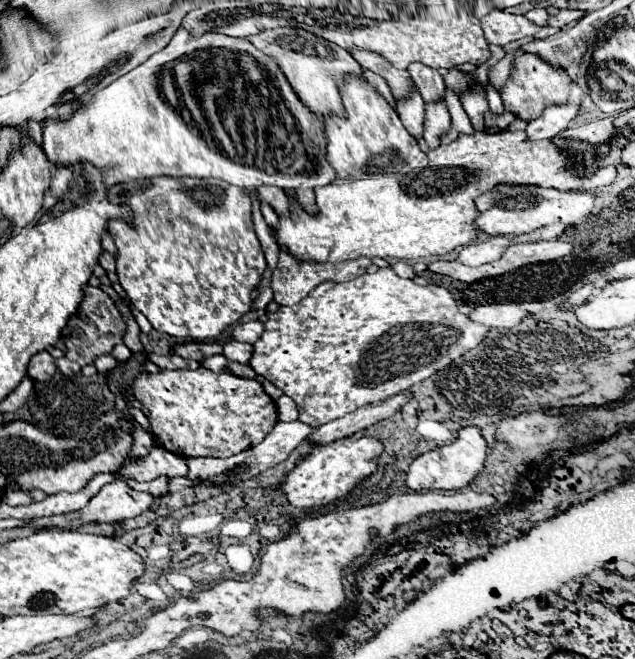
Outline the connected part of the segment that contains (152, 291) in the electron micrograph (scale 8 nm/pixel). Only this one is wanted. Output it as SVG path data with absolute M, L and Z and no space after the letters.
M142 178L136 182L126 182L126 184L114 184L106 190L106 196L112 204L126 204L132 210L134 216L134 224L124 222L124 220L112 220L108 222L108 232L114 238L114 244L118 248L116 252L116 274L120 280L120 286L124 288L124 292L128 294L128 298L132 300L132 304L150 320L150 324L154 326L154 330L162 332L162 334L170 334L170 336L178 336L178 338L194 338L194 340L204 340L204 338L214 338L220 332L224 332L226 328L230 328L232 324L240 322L240 318L250 312L252 308L252 290L258 288L262 272L266 268L266 260L264 260L264 252L260 248L260 242L254 234L254 226L252 226L252 212L250 212L250 198L246 190L240 190L238 186L232 186L228 182L220 182L216 178Z

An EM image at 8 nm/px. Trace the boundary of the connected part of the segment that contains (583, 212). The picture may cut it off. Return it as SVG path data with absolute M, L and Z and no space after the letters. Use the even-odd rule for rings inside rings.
M494 186L488 194L476 198L476 222L474 228L484 236L496 234L526 234L540 226L552 224L576 224L588 216L596 200L590 194L570 194L560 190L546 190L540 186ZM514 204L514 208L510 206Z

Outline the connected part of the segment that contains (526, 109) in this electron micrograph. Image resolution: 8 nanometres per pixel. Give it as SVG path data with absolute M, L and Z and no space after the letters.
M518 54L512 62L510 78L508 78L506 86L500 90L500 96L502 96L506 112L512 112L516 118L520 118L524 122L532 122L544 112L544 108L568 102L570 78L568 78L566 70L550 66L536 54Z

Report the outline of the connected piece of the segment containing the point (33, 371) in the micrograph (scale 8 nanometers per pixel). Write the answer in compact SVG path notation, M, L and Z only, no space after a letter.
M46 350L32 356L32 360L28 364L28 378L38 380L38 382L48 382L54 376L54 372L56 372L54 358Z

